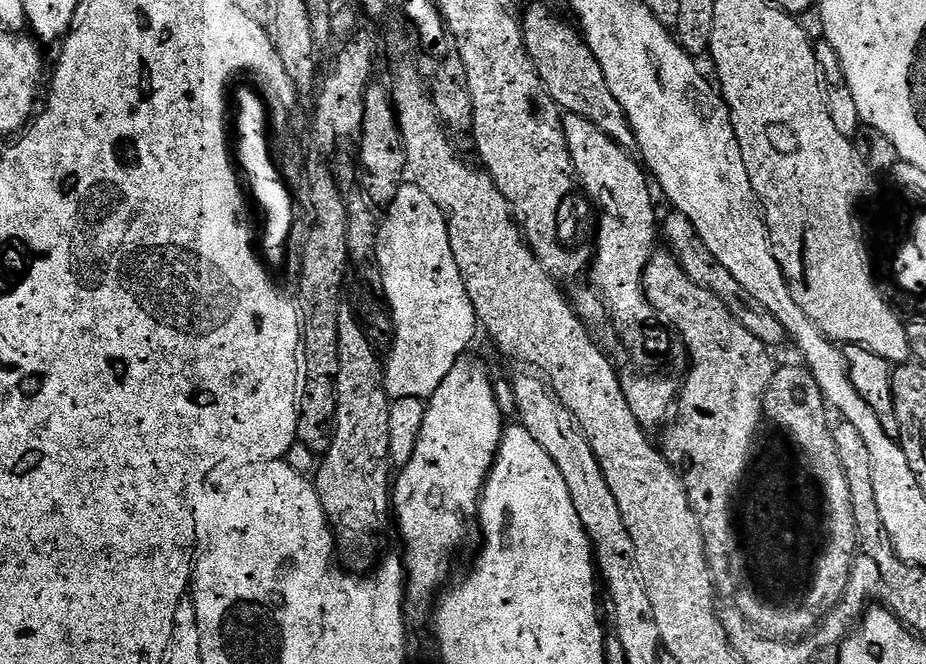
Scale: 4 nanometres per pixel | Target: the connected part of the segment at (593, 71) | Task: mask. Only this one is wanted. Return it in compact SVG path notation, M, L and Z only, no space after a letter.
M532 4L528 13L522 16L524 30L524 49L536 64L549 96L561 109L573 112L593 124L596 132L604 132L615 144L629 150L637 147L636 134L628 121L628 115L622 110L618 98L608 92L603 76L600 75L600 63L585 44L583 35L575 27L563 24L544 4Z

